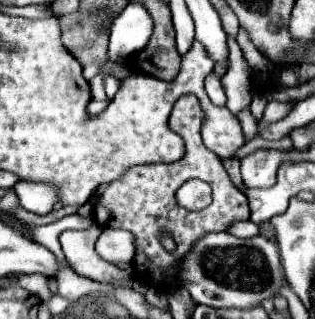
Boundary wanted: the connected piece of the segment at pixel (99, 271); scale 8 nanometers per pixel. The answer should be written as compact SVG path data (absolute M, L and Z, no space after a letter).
M93 223L85 231L63 231L59 241L65 253L67 263L77 275L89 277L93 281L103 281L103 283L133 283L133 275L127 269L115 267L107 261L103 261L95 253L95 241L101 235L101 225Z

